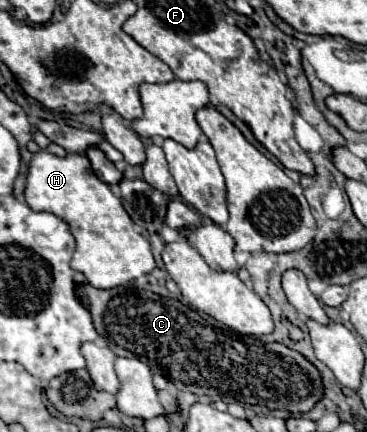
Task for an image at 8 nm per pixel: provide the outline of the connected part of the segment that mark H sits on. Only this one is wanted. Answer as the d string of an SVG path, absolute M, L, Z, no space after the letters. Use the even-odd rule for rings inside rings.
M47 150L33 156L27 174L25 202L35 212L51 212L69 224L77 240L71 268L81 272L95 288L109 290L141 276L149 276L155 260L149 242L133 230L133 222L111 188L91 172L91 162L83 154L57 158Z

